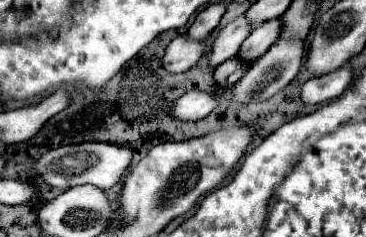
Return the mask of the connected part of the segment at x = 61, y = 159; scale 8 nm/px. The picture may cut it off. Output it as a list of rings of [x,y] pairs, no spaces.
[[[78,143],[46,151],[34,165],[34,173],[44,179],[46,185],[58,189],[70,189],[76,185],[96,185],[100,189],[110,189],[124,175],[132,161],[132,151],[126,147],[116,147],[112,143]]]

